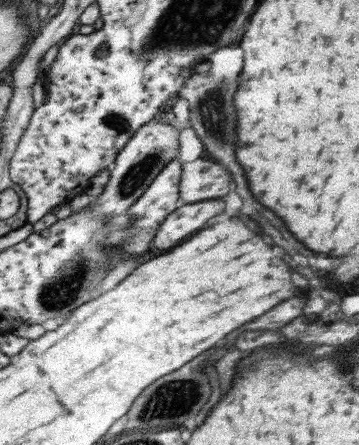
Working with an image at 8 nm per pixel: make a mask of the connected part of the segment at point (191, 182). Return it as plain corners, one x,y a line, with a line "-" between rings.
197,158
183,166
180,189
182,205
223,197
229,193
229,173
221,165

